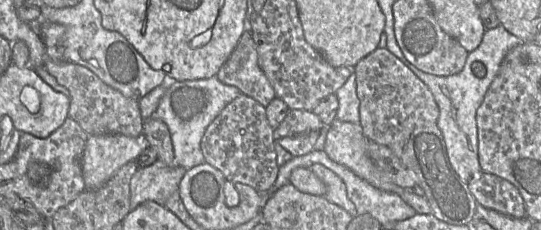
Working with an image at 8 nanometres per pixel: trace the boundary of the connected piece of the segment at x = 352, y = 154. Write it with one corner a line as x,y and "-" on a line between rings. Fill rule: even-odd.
335,119
330,125
324,150
332,161
349,168
357,176
370,183
372,186
399,195
402,200
415,209
418,214
431,214
432,209
424,196
419,196
414,193
413,190
396,185
392,182
387,173
383,172
375,165
367,153
368,141
369,140
365,137
360,123
351,123

